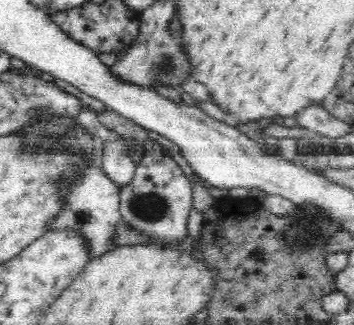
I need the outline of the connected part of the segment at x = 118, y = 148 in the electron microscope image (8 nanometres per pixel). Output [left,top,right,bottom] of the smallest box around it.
[103,138,137,186]

